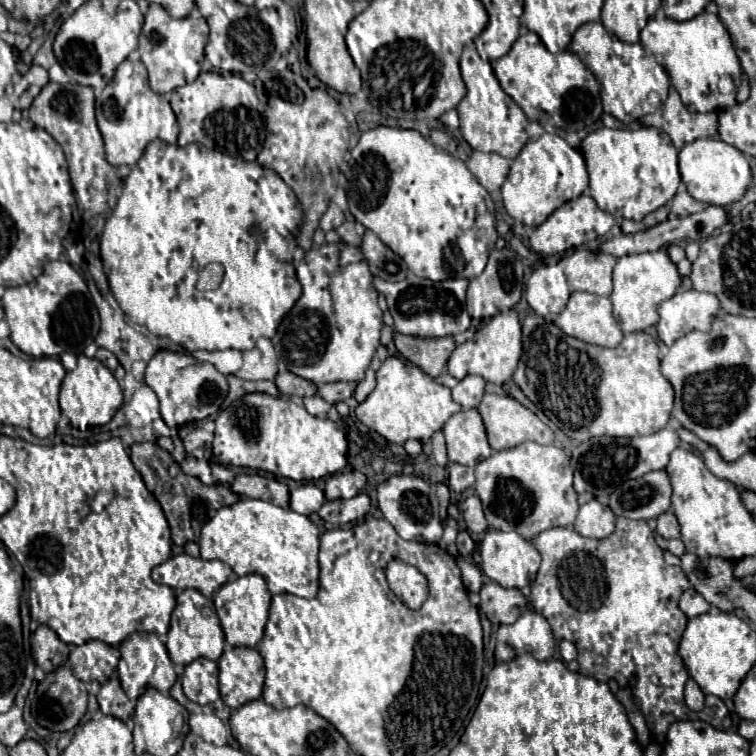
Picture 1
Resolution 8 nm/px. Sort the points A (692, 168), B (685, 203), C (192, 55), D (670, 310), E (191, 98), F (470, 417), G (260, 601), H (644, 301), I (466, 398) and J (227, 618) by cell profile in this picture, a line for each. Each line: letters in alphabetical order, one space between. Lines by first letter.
A
B
C
D
E
F
G J
H
I

